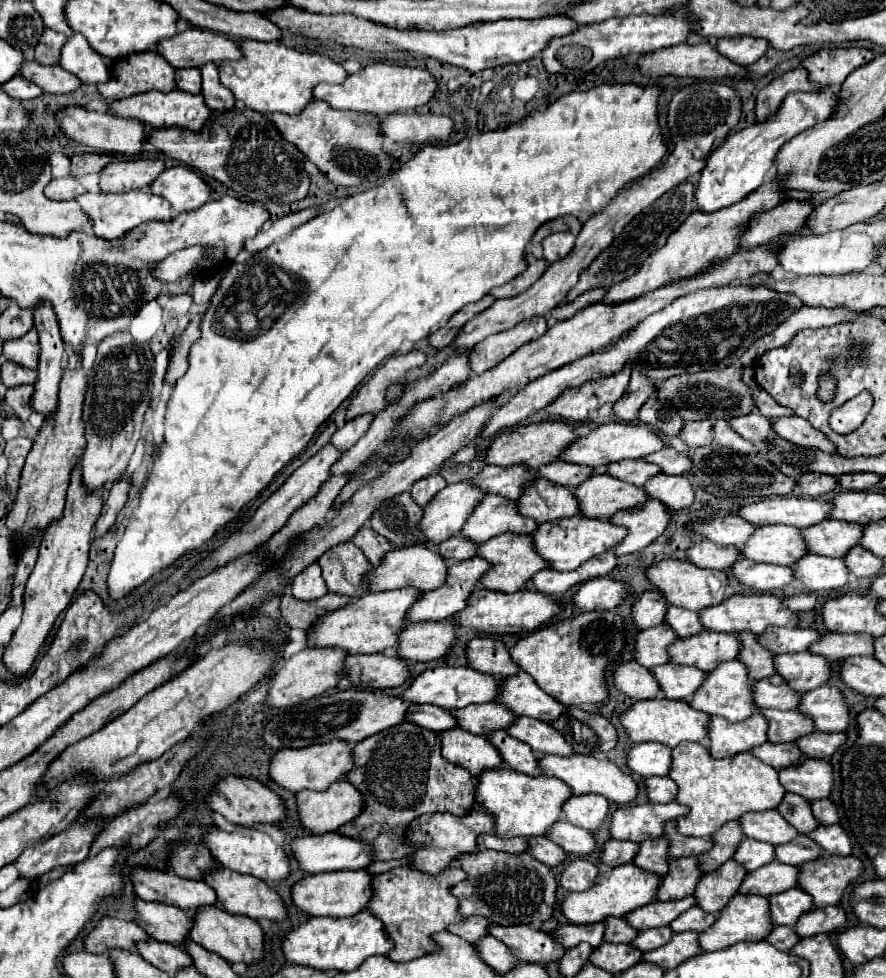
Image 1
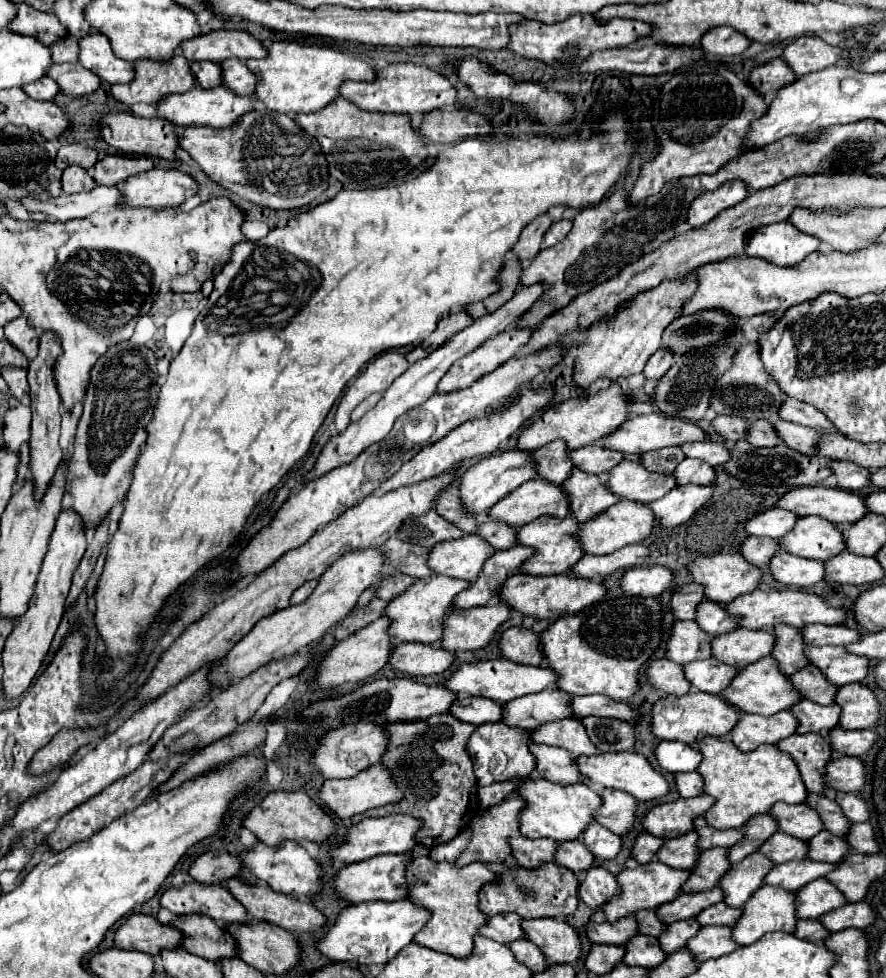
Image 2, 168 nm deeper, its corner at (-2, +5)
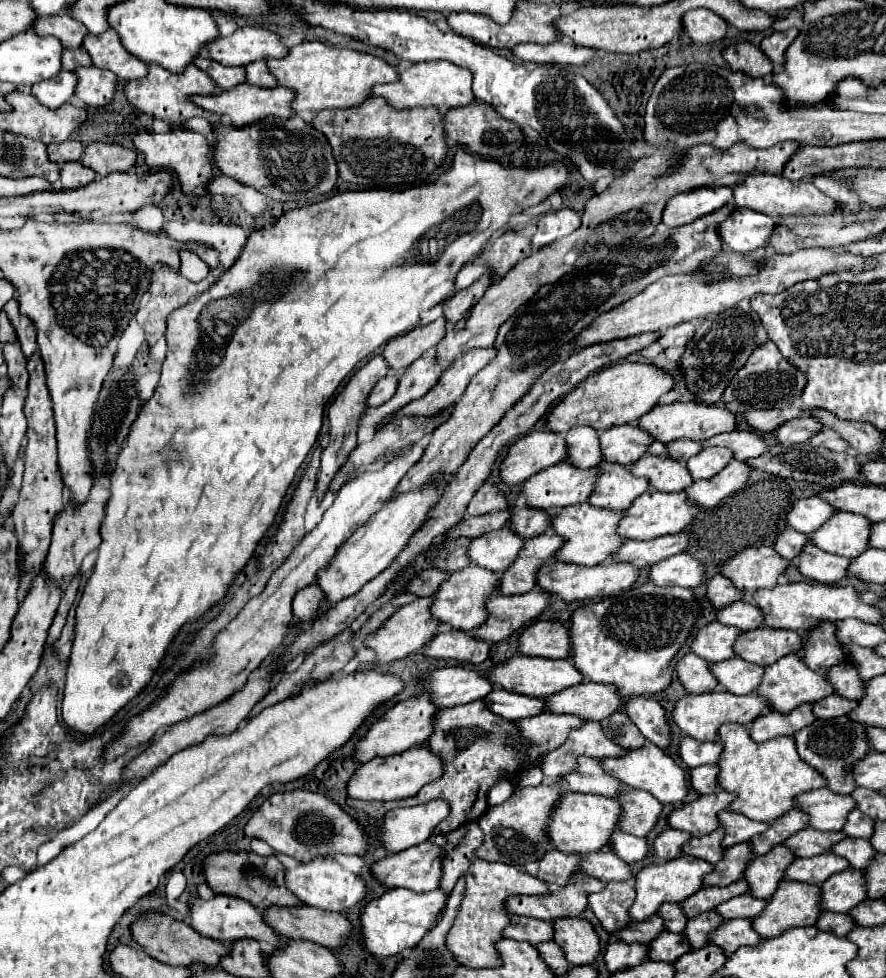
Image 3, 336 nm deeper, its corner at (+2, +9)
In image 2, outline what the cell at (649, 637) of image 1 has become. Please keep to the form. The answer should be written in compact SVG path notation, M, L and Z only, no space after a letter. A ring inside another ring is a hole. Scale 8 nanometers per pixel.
M675 621L671 627L671 637L667 641L665 657L679 665L695 659L709 659L711 639L711 635L699 631L695 621Z

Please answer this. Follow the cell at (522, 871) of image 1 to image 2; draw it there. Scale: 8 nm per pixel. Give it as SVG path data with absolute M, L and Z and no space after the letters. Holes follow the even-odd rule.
M541 863L537 869L525 869L521 865L513 865L509 873L497 875L497 883L487 883L479 891L479 909L487 915L497 913L517 913L521 919L537 919L537 917L553 917L565 919L577 909L577 877L573 871L557 865L557 863Z

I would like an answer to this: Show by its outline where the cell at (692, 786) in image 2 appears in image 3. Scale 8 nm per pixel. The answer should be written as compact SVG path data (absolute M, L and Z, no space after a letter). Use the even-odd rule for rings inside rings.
M703 765L703 767L695 767L691 771L691 785L695 791L699 791L701 795L709 795L717 791L717 775L719 775L719 767L717 765Z

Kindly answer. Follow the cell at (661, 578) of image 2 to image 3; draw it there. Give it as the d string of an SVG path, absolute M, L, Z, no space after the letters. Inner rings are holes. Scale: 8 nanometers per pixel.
M691 553L683 555L673 555L667 557L651 567L649 581L655 585L665 585L665 587L689 587L695 589L705 581L705 563Z

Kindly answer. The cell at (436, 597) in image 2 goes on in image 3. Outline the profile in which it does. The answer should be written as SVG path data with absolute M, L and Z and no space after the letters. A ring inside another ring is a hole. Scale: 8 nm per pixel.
M467 567L461 571L455 571L449 575L449 581L439 587L435 593L435 603L431 605L431 613L437 615L441 623L451 625L453 629L463 629L463 631L473 631L479 629L489 613L487 613L487 599L497 593L499 587L499 577L483 567Z

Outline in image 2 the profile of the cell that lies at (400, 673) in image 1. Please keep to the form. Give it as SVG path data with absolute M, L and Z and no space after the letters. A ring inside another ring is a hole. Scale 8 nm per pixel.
M399 643L391 649L387 667L401 671L409 677L425 677L443 673L455 659L455 653L449 653L441 647L421 645L421 643Z

